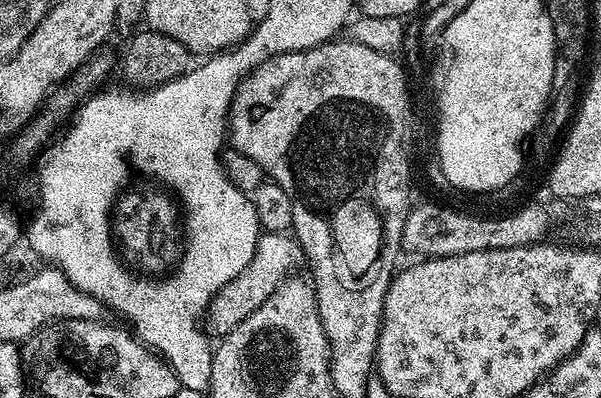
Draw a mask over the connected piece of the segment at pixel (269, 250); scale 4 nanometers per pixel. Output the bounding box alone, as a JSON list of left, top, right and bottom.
[205,233,304,337]

